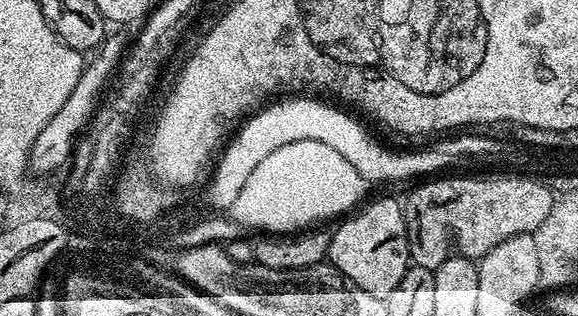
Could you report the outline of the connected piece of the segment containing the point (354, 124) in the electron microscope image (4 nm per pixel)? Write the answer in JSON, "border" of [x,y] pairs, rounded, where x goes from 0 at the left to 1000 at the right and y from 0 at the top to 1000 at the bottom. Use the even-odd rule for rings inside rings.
{"border":[[[524,301],[505,304],[510,307],[505,320],[483,320],[478,332],[464,329],[455,339],[464,345],[450,342],[436,354],[412,399],[407,459],[400,459],[400,484],[393,484],[386,535],[369,535],[365,589],[358,598],[358,636],[369,658],[398,665],[403,630],[417,617],[417,592],[424,592],[424,566],[438,554],[445,516],[452,516],[452,503],[460,503],[464,491],[472,491],[479,465],[493,465],[493,453],[516,446],[562,453],[562,465],[590,478],[590,491],[597,491],[597,506],[638,579],[697,573],[702,560],[730,563],[734,554],[751,551],[746,547],[751,535],[782,519],[779,497],[765,494],[746,465],[735,465],[727,484],[682,484],[680,475],[668,472],[652,437],[642,434],[640,415],[618,373],[564,332],[559,323],[564,316],[547,313],[538,301],[517,304]]]}

